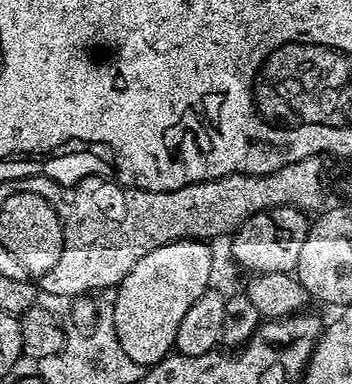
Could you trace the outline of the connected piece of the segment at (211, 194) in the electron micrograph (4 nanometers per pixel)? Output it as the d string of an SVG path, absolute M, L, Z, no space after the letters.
M311 156L298 162L292 162L265 176L250 176L235 172L222 178L203 180L197 184L187 184L173 192L147 192L144 188L125 188L111 178L85 176L71 186L65 186L53 180L48 184L48 200L60 208L64 216L64 236L68 236L68 248L64 248L64 260L59 260L60 268L48 273L48 280L39 290L45 297L95 294L99 288L115 289L134 270L138 258L158 250L158 246L173 244L175 240L198 240L212 242L215 236L231 237L243 228L244 223L259 212L271 213L272 208L319 209L324 200L324 164L320 156Z

